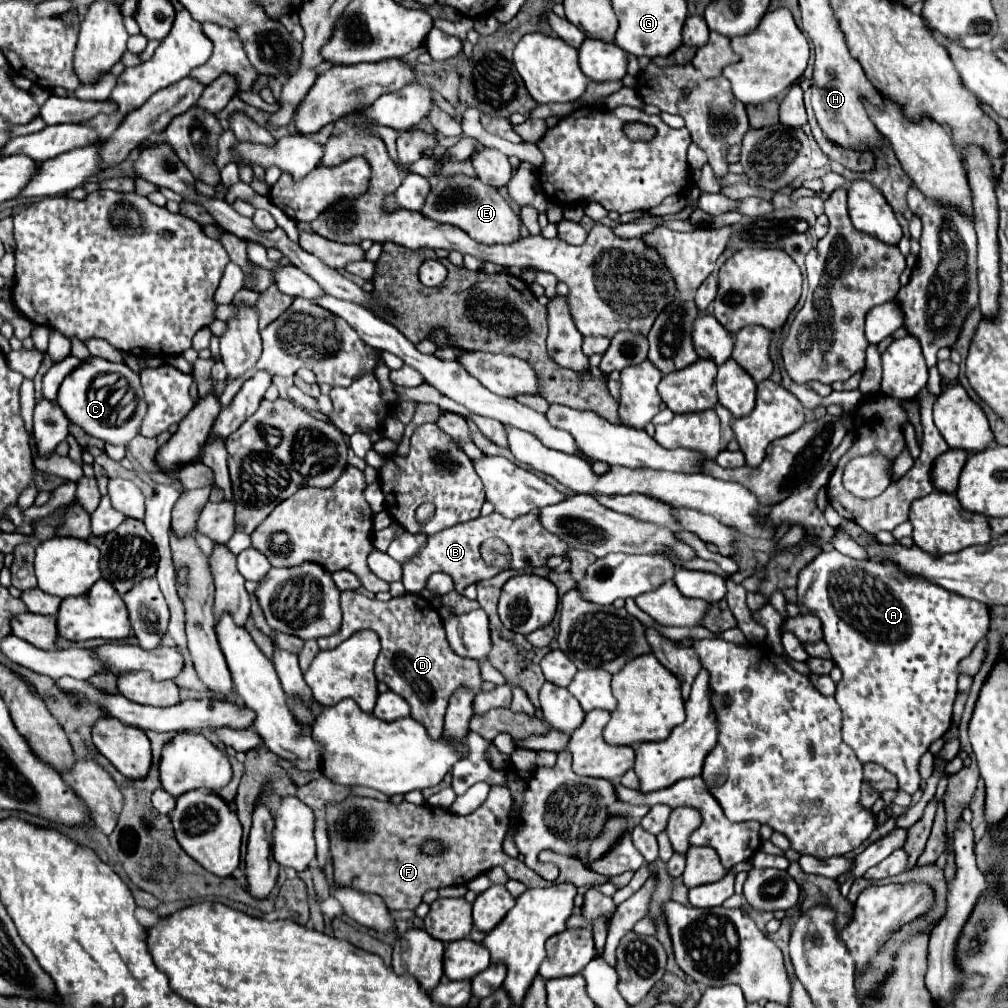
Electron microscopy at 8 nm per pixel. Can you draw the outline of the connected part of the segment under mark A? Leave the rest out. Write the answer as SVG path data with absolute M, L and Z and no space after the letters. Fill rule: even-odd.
M837 549L821 551L807 567L803 567L799 571L797 595L799 595L799 599L797 599L799 613L801 615L809 615L811 613L811 615L821 619L823 639L829 645L833 663L843 673L841 681L837 683L837 691L835 691L835 701L839 703L839 707L843 711L843 741L855 751L855 755L859 757L861 763L873 761L873 763L883 765L887 771L891 771L899 779L899 789L909 793L909 795L913 795L919 789L919 783L921 783L921 775L919 775L919 759L921 759L921 755L929 749L929 745L935 739L943 737L949 731L949 727L951 727L951 709L953 709L953 701L955 701L955 695L957 695L957 677L959 677L957 663L975 649L975 645L981 641L981 637L987 635L987 629L989 629L989 609L987 609L987 605L981 605L981 601L959 597L957 593L941 589L939 585L929 583L929 581L925 581L919 575L909 575L909 573L901 571L899 565L895 565L889 559L857 561L857 559L851 559L851 557L843 555L843 553L839 553Z

